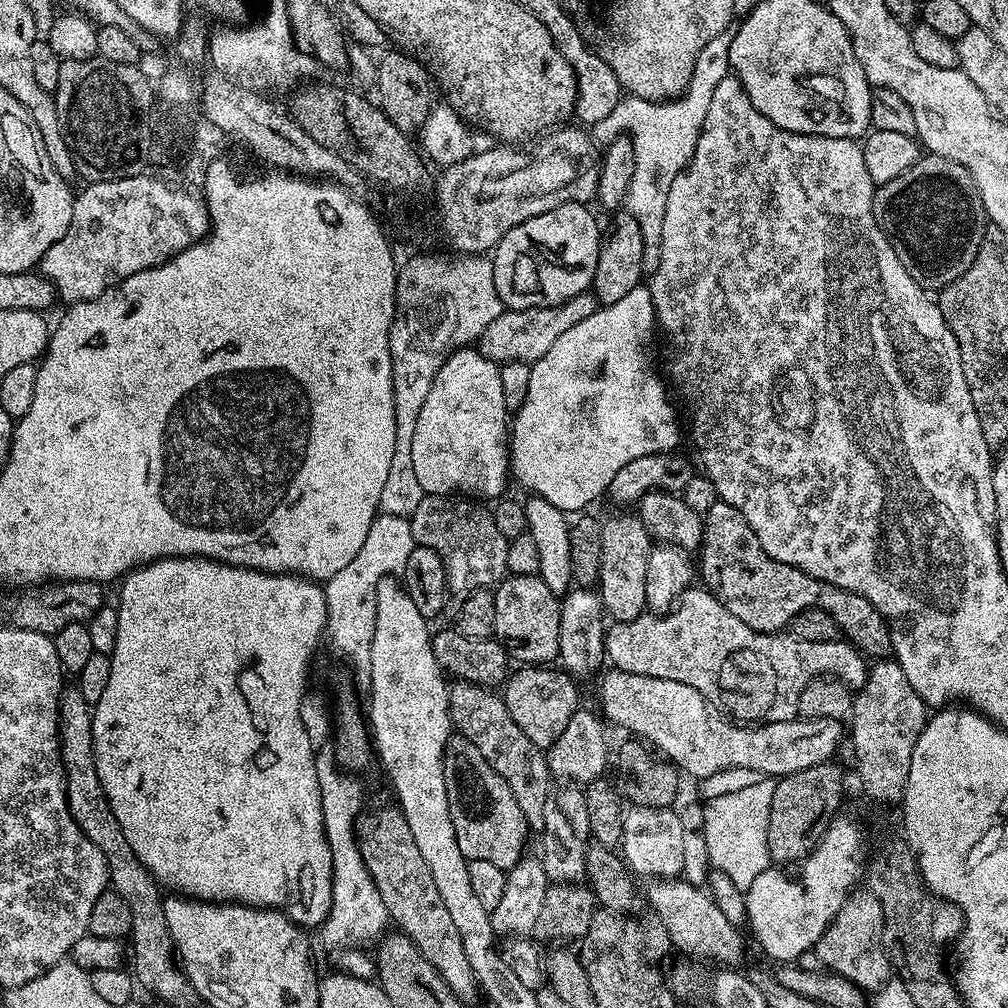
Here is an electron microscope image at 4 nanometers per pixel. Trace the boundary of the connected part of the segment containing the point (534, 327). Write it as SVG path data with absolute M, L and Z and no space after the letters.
M586 291L564 304L541 308L509 308L482 330L478 337L478 351L498 365L507 362L533 365L542 358L542 354L546 354L546 350L550 350L550 346L554 346L554 342L558 342L558 338L562 338L562 334L566 334L566 330L570 330L570 326L578 326L582 318L590 318L597 307L595 295Z

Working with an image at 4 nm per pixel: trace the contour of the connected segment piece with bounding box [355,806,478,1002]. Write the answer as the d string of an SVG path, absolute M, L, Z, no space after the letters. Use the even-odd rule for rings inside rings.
M391 807L365 811L355 821L362 861L382 894L391 923L412 940L458 999L471 1002L478 996L478 985L462 946L462 934L458 934L450 918L450 910L446 910L446 902L442 902L442 894L438 894L438 886L434 886L434 874L430 874L414 843L414 834L410 834L406 818L399 807Z

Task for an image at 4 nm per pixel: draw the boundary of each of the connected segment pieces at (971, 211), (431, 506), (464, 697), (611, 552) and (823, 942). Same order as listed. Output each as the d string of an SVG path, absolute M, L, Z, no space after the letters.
M921 155L920 160L914 162L914 166L910 166L910 170L906 170L906 174L898 174L898 178L894 178L894 182L886 182L885 184L879 185L875 189L872 198L872 209L874 210L876 225L880 227L882 234L886 234L886 238L890 242L894 254L898 254L898 262L902 262L902 266L906 266L906 274L910 274L910 278L914 278L914 282L918 282L920 287L925 290L939 290L950 286L950 282L962 278L962 274L966 274L966 270L970 270L970 266L976 260L976 255L986 244L986 240L984 240L986 217L984 214L984 203L980 197L978 186L974 182L972 175L961 164L945 156Z
M429 496L418 502L418 510L410 517L412 533L417 544L434 550L442 558L448 591L453 597L463 598L480 588L488 588L505 579L508 539L498 530L491 511L479 508L479 503L468 498Z
M455 681L448 691L448 713L451 714L455 731L478 747L478 752L486 763L502 778L502 782L510 790L514 802L518 802L518 810L522 810L524 820L529 829L542 829L542 813L546 807L546 794L554 787L554 777L548 768L547 755L543 749L537 747L526 734L519 729L517 722L510 715L503 697L490 693L489 689L481 685L472 685L468 681Z
M639 515L612 516L598 528L598 545L600 544L600 588L598 595L603 604L603 611L615 623L630 622L645 615L646 602L646 564L648 553L654 545L648 535L646 526Z
M863 890L853 891L848 897L847 903L838 910L838 914L832 920L831 926L822 934L820 941L816 943L814 956L821 960L825 969L831 970L838 976L844 976L846 979L857 984L865 993L872 994L883 987L893 975L894 969L892 961L888 958L888 951L884 949L884 915L882 906L878 898L874 898L871 891Z

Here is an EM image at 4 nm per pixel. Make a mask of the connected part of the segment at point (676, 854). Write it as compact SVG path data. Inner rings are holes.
M629 807L623 813L624 825L618 843L623 861L637 877L670 880L684 868L684 824L672 808Z

